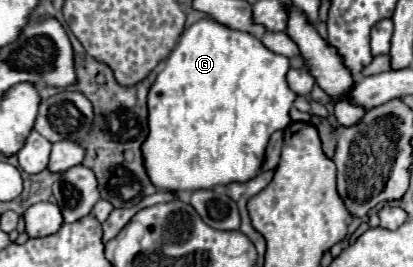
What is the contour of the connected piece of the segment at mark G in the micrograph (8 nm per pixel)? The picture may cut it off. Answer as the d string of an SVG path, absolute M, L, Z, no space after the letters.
M204 18L184 30L180 44L164 62L164 68L158 72L148 92L144 168L148 170L152 184L158 190L180 194L252 180L264 164L270 134L290 124L288 112L296 94L286 84L288 68L288 58L268 50L256 36L226 28L210 18Z

